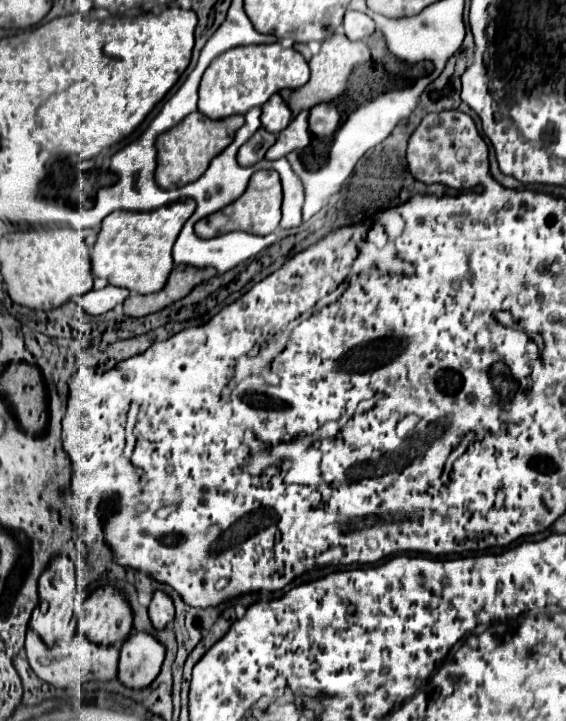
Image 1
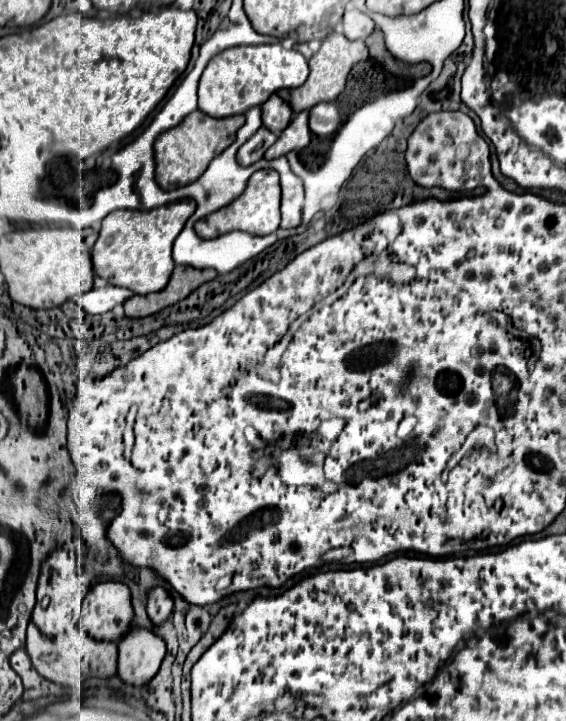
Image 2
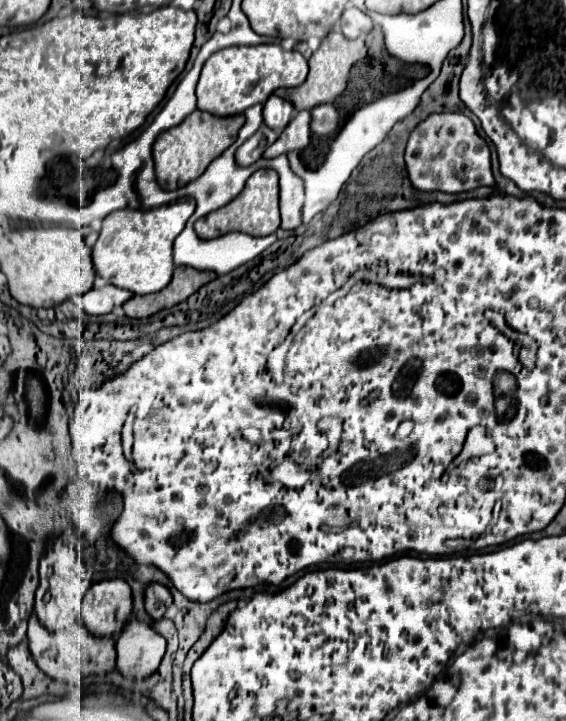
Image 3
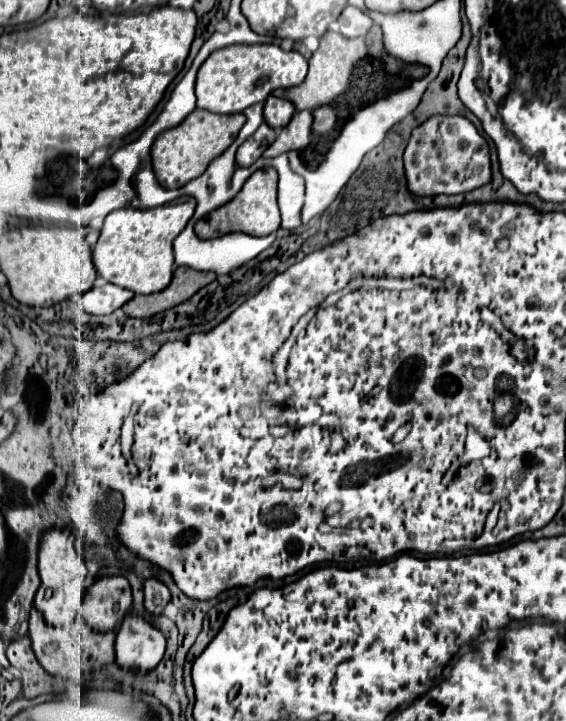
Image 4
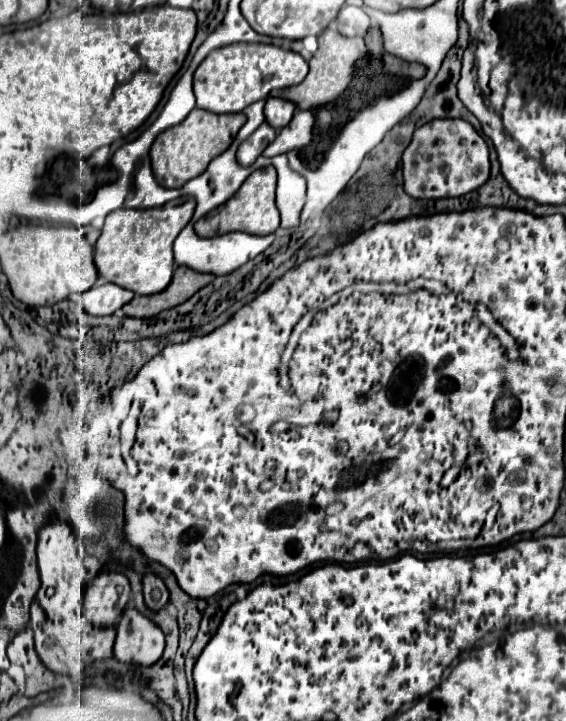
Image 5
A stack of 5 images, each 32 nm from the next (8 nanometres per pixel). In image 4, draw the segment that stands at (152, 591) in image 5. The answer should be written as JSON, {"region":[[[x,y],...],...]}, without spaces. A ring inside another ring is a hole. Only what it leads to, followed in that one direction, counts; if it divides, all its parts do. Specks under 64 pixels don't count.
{"region":[[[154,578],[144,582],[144,606],[150,614],[160,616],[164,612],[166,604],[170,602],[170,598],[172,598],[170,590],[162,582],[158,582]]]}

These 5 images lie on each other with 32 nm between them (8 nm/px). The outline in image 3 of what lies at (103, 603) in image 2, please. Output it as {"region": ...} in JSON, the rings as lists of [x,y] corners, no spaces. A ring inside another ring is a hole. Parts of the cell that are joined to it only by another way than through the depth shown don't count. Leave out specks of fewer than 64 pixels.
{"region":[[[102,580],[86,592],[82,602],[82,624],[94,636],[118,636],[132,616],[130,586],[120,580]]]}

